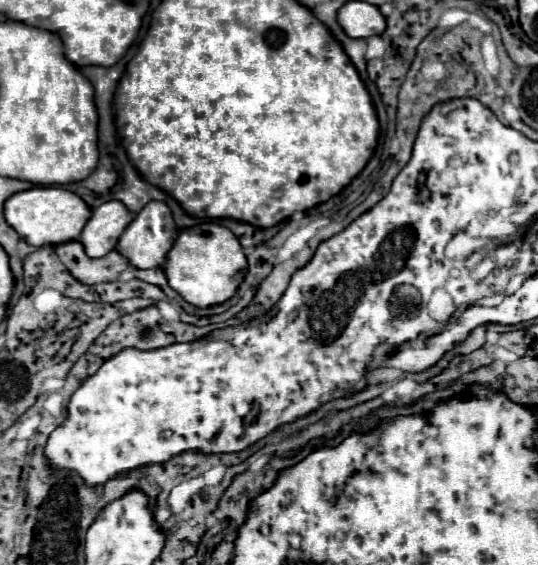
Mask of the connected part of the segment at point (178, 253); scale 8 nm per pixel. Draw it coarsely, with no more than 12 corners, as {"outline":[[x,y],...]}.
{"outline":[[204,222],[166,256],[168,284],[198,308],[234,296],[238,238]]}

